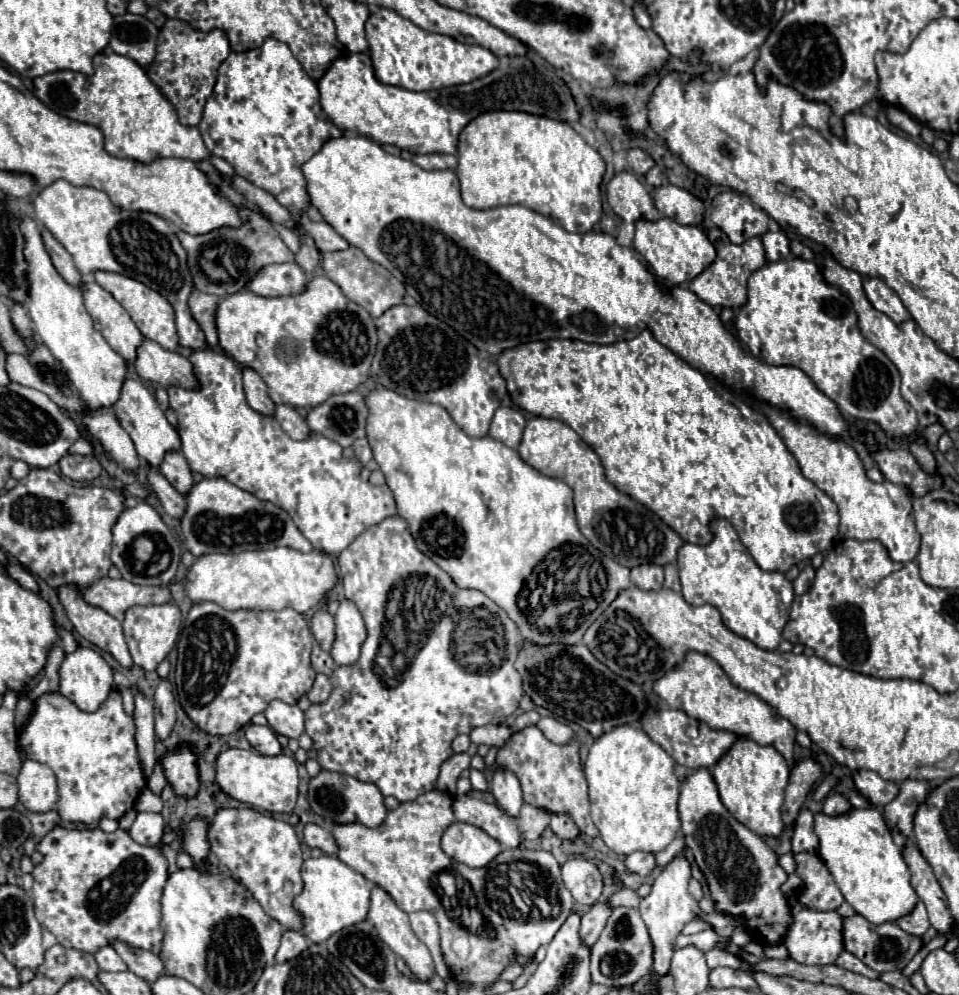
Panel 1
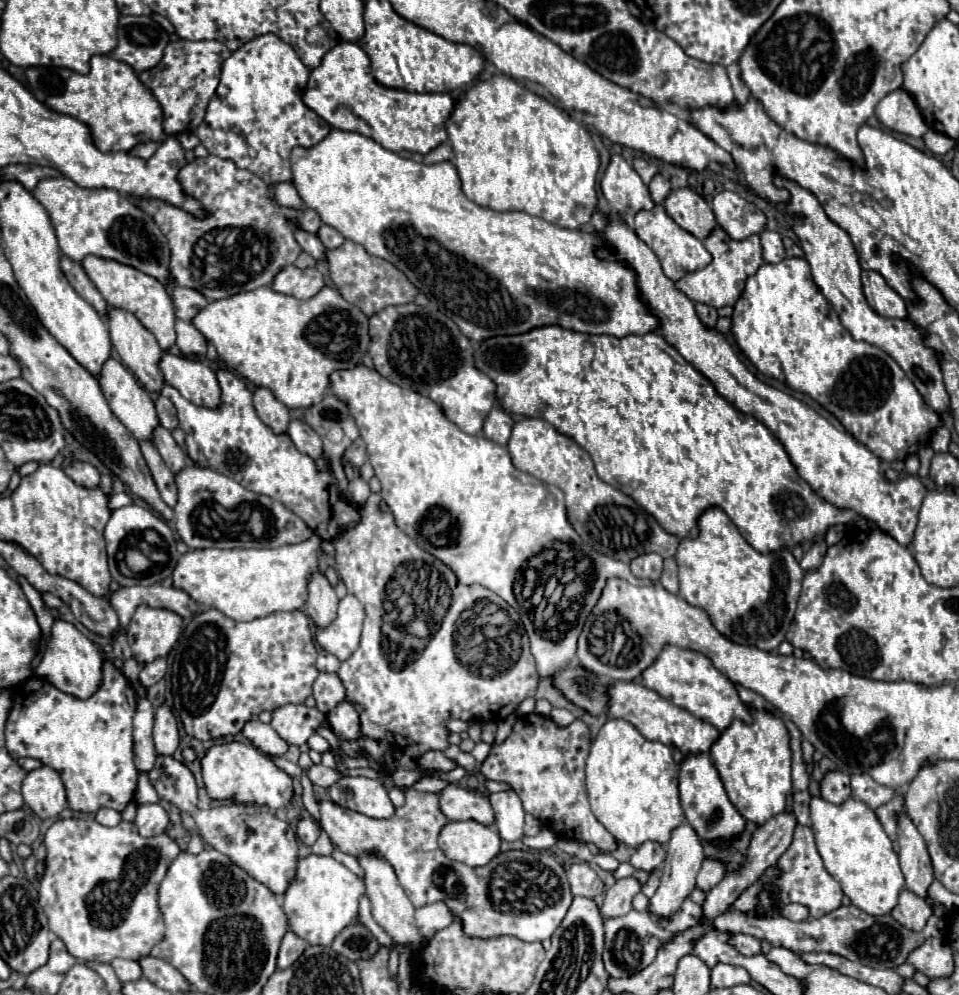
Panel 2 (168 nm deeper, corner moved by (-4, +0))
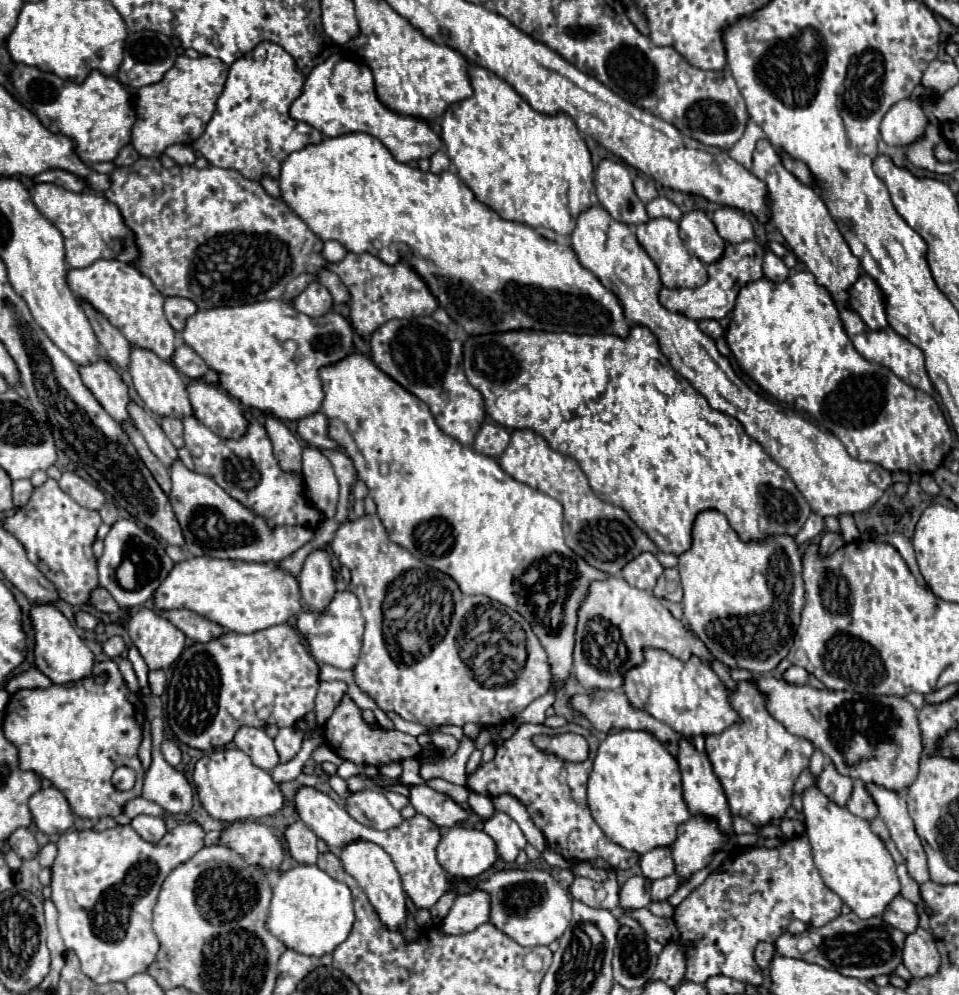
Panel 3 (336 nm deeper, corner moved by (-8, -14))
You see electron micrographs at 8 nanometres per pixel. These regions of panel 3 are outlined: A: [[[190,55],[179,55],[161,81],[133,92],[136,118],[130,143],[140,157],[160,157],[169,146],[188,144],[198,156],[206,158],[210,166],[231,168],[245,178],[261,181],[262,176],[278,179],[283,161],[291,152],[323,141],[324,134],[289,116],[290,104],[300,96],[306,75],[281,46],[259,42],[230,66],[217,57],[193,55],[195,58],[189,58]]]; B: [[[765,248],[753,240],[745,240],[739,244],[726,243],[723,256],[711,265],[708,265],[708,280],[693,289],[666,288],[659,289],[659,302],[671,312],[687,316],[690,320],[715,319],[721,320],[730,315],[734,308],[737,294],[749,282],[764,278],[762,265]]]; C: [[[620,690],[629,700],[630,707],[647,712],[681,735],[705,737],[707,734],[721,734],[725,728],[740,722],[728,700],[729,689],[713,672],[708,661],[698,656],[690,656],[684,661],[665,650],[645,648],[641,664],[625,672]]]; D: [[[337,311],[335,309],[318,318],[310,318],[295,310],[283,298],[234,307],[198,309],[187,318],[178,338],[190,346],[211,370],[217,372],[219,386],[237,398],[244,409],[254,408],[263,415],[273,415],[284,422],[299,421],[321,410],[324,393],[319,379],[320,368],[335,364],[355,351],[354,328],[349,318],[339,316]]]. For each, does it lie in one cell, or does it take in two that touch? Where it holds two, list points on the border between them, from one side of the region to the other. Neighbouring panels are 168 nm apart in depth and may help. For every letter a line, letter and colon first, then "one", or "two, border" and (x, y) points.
A: two, border (230, 66), (224, 85), (216, 100), (214, 111), (204, 130), (192, 144)
B: one
C: one
D: one

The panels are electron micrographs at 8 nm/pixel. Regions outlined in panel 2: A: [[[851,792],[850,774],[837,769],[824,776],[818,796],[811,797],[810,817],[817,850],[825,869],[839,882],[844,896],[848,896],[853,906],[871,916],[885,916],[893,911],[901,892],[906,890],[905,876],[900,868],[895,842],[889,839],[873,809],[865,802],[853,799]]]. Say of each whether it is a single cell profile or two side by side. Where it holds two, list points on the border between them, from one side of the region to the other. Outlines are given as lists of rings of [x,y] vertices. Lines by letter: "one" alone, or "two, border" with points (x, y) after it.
A: two, border (818, 796), (834, 804), (845, 801), (850, 797)

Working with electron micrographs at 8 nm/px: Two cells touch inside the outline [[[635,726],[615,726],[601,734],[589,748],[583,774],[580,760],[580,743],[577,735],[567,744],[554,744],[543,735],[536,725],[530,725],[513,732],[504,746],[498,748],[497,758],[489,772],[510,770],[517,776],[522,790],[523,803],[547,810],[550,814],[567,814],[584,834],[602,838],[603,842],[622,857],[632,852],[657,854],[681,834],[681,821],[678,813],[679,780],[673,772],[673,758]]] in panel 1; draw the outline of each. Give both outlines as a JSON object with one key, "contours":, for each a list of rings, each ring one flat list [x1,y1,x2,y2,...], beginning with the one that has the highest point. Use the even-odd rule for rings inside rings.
{"contours":[[[530,725,513,732,504,746,498,748,497,758,489,772,497,769,513,771,521,785,523,803,547,810,550,814,567,814,582,833,595,839,600,837,600,832,591,817,582,762,577,735,567,744,554,744,536,725]],[[615,726,609,732,601,734,589,748,585,761,585,778,588,785,590,813,600,838,622,857,632,852,650,852,657,854,681,834,681,821,678,813,679,780,673,772,673,758,635,726]]]}

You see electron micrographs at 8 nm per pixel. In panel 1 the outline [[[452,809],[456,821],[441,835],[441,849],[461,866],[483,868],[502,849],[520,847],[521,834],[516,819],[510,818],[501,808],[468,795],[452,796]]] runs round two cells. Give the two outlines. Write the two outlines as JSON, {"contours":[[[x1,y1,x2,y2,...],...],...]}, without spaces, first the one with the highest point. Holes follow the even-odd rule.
{"contours":[[[468,795,452,796,452,809,456,821,473,824,499,841,504,849,520,847,521,834,516,819,501,808]],[[455,821,441,835,441,849,461,866,477,869,487,866,503,847,481,828]]]}

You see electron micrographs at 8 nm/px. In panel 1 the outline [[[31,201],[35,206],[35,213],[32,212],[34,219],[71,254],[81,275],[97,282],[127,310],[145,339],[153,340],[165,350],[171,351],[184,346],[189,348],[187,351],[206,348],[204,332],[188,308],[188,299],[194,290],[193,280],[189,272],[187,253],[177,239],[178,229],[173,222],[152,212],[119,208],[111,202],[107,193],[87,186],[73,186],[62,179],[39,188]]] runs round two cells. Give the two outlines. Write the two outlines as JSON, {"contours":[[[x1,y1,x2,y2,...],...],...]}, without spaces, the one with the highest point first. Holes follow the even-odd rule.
{"contours":[[[62,179,39,188,31,201,35,206,34,219,71,254,81,275,90,277,97,270,103,270,143,282,171,304,179,348,187,346,187,351,206,348,204,332,188,308,188,299,194,290,193,280,187,253,177,239,178,229,173,222,152,212,119,208,107,193,87,186,73,186]],[[97,270,90,278,97,282,103,290,109,292,127,310,127,313,131,316,145,339,157,342,165,350,179,350,179,336,177,335,174,310,171,304,159,292,149,288,143,282,139,282,139,280,134,280,134,278,128,278,128,276,114,272]]]}

